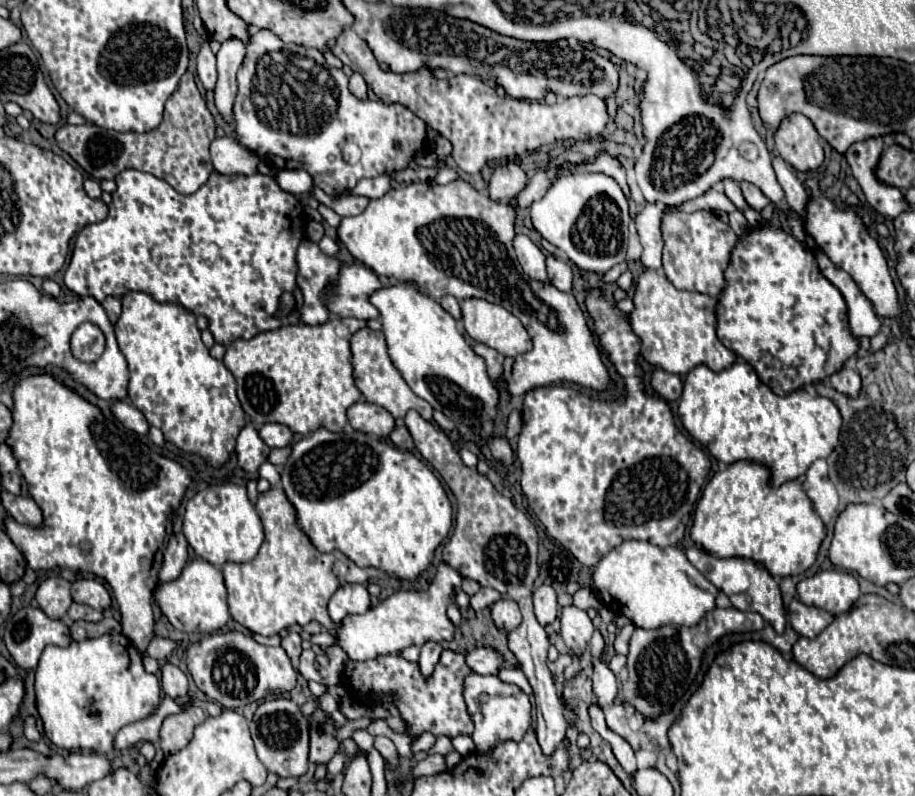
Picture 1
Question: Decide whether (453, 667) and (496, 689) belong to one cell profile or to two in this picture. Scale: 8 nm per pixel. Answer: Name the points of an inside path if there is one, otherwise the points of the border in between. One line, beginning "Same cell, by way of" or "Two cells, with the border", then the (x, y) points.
Two cells, with the border (471, 735), (474, 730), (474, 724), (467, 712), (462, 689), (464, 679), (472, 671)

